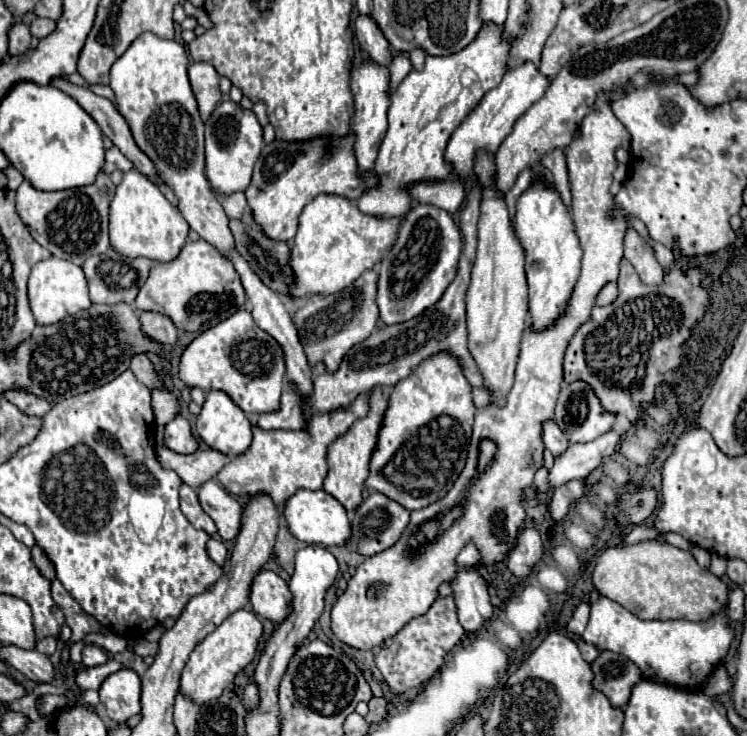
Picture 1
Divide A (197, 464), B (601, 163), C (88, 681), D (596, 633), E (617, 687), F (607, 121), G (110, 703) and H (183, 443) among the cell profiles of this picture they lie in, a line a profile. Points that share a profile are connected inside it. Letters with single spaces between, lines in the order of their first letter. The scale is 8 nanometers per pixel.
A
B F
C
D
E
G
H

